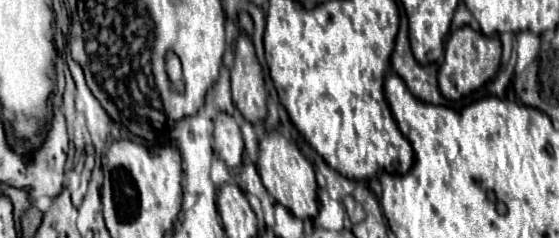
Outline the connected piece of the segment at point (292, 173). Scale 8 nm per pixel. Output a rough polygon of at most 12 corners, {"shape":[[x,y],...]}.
{"shape":[[280,133],[260,139],[266,191],[296,219],[318,217],[318,183]]}

